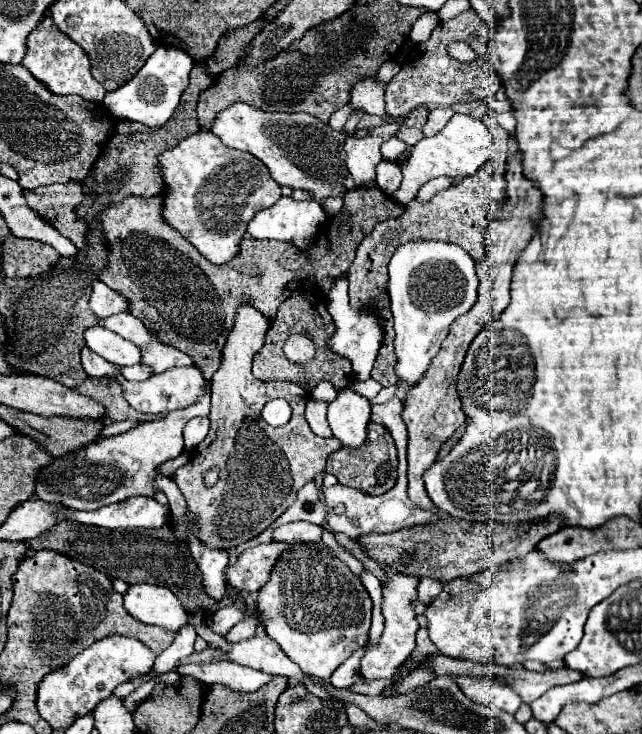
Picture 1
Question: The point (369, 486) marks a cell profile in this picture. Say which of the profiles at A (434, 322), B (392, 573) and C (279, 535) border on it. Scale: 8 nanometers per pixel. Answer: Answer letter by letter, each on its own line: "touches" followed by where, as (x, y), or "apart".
A: apart
B: apart
C: apart

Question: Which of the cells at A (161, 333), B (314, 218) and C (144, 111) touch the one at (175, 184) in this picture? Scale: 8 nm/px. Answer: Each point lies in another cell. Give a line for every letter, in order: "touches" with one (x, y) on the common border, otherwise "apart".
A: touches (192, 243)
B: touches (262, 210)
C: apart

